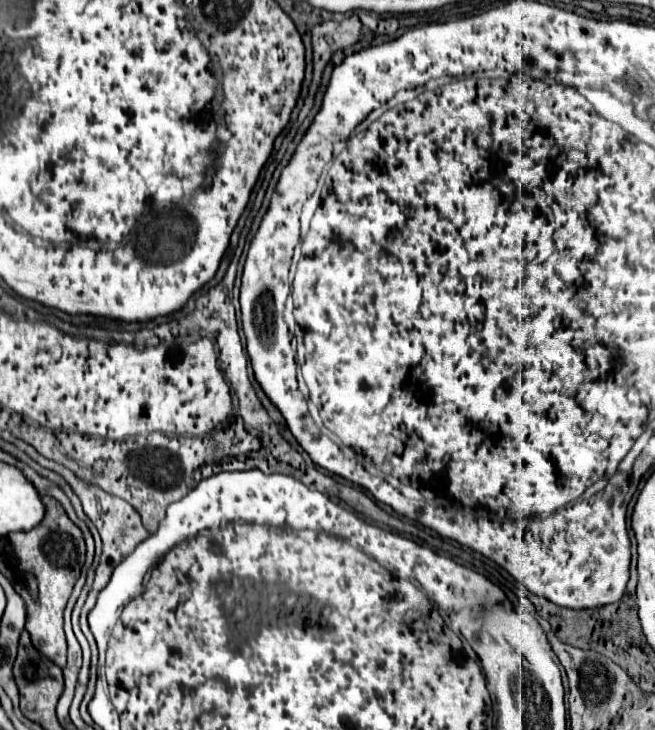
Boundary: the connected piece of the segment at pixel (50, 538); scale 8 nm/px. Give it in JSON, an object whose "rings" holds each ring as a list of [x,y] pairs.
{"rings":[[[43,496],[43,502],[47,506],[45,520],[29,530],[29,532],[13,532],[9,534],[9,542],[15,548],[15,554],[19,556],[19,568],[35,574],[39,584],[39,600],[33,600],[31,594],[25,588],[19,588],[21,596],[25,596],[27,602],[27,632],[31,634],[33,646],[43,652],[53,664],[59,668],[65,668],[65,652],[67,642],[63,634],[63,610],[67,606],[67,600],[71,596],[71,590],[81,574],[81,562],[85,560],[85,542],[81,530],[69,520],[65,508],[61,506],[61,514],[57,516],[55,508],[59,508],[59,502],[53,496]]]}

